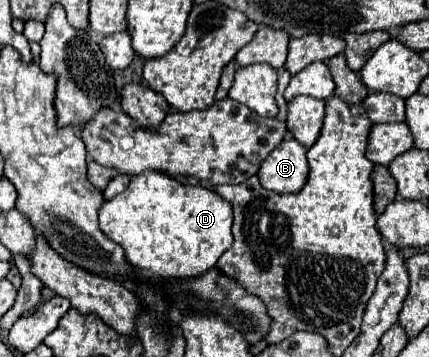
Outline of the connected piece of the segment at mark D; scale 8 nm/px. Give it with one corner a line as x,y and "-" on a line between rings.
145,171
131,177
129,187
121,195
105,201
99,209
99,229
103,235
123,247
125,261
133,267
137,279
155,285
177,279
195,279
213,269
219,255
223,255
225,249
229,249
229,243
233,243
231,225
233,211
215,191
205,187
185,187
157,171

